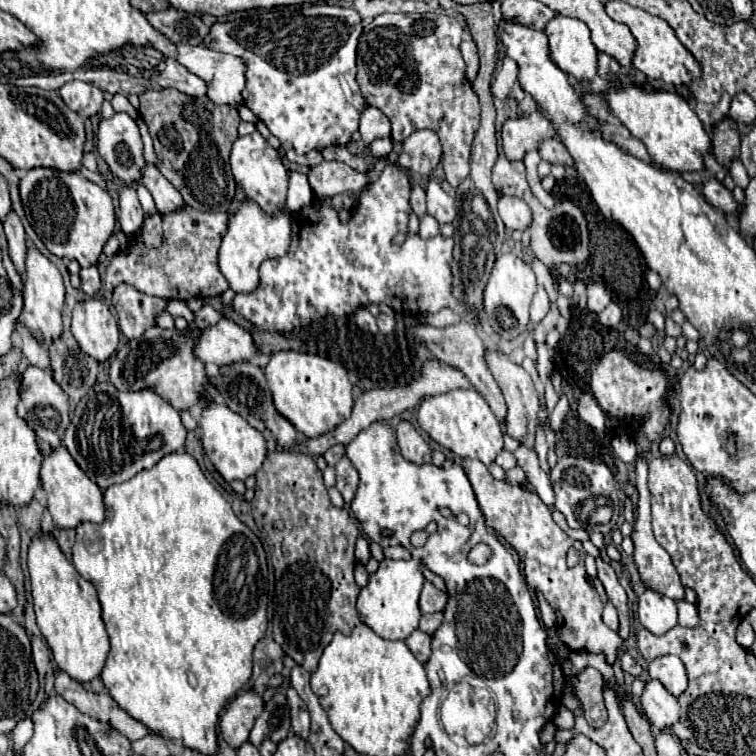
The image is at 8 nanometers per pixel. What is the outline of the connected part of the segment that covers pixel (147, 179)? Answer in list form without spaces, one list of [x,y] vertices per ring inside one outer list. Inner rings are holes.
[[[147,165],[143,169],[141,183],[153,195],[159,213],[173,213],[173,211],[181,211],[181,207],[185,207],[181,193],[159,173],[159,169],[155,165]]]

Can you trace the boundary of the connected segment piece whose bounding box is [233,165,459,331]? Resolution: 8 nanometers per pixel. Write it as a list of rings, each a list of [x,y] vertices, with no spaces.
[[[387,165],[381,177],[363,191],[357,211],[353,211],[351,219],[345,225],[331,209],[331,199],[295,213],[291,227],[291,247],[287,255],[279,259],[267,259],[261,265],[259,287],[249,295],[235,295],[233,299],[235,311],[241,313],[261,331],[291,331],[325,315],[351,317],[357,307],[365,307],[369,303],[377,305],[381,301],[399,313],[405,311],[413,315],[435,313],[443,307],[455,309],[459,303],[451,295],[453,239],[451,237],[445,239],[439,235],[429,241],[423,241],[419,235],[409,235],[401,247],[395,247],[391,243],[397,233],[407,233],[409,189],[411,189],[409,177],[401,173],[395,165]]]

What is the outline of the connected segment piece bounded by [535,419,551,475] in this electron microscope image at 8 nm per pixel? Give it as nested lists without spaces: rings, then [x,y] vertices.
[[[537,419],[537,429],[535,437],[535,451],[538,456],[540,467],[546,474],[549,475],[551,470],[547,462],[547,454],[549,447],[547,445],[545,434],[541,427],[539,419]]]

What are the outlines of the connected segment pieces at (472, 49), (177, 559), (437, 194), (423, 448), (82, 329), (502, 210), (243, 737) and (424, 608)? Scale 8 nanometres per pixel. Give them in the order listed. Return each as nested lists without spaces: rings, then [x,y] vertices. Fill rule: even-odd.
[[[463,39],[461,43],[461,53],[463,53],[463,59],[467,63],[467,79],[473,81],[477,71],[479,71],[479,57],[477,57],[477,45],[473,39]]]
[[[175,451],[165,455],[151,469],[143,469],[133,479],[111,485],[105,491],[105,521],[103,525],[83,523],[77,527],[77,541],[73,545],[73,565],[85,579],[89,579],[95,585],[99,593],[99,603],[103,609],[101,617],[111,641],[111,651],[107,655],[105,667],[99,677],[105,689],[109,691],[109,695],[119,703],[121,709],[125,709],[133,719],[141,721],[153,733],[159,733],[169,741],[181,741],[183,747],[199,751],[203,755],[215,755],[219,751],[217,745],[219,713],[225,707],[225,703],[249,681],[253,647],[267,629],[267,595],[263,589],[269,571],[267,571],[267,559],[259,537],[253,535],[249,527],[243,525],[233,515],[229,501],[207,481],[195,457],[191,457],[185,451],[181,453]]]
[[[431,181],[427,187],[427,213],[435,217],[439,225],[451,223],[457,215],[455,199],[435,181]]]
[[[401,419],[395,427],[395,435],[397,435],[397,441],[399,441],[401,455],[407,461],[431,463],[431,447],[427,445],[427,441],[417,433],[417,429],[409,421]]]
[[[85,299],[75,305],[71,321],[79,347],[97,361],[107,361],[119,345],[119,327],[109,307],[99,299]]]
[[[503,195],[499,199],[499,215],[501,215],[507,229],[525,231],[533,221],[533,213],[531,213],[529,205],[517,197],[505,197]]]
[[[253,689],[239,693],[227,707],[227,711],[223,713],[219,727],[221,733],[225,737],[225,741],[239,749],[247,739],[249,739],[249,731],[257,719],[257,715],[261,715],[263,711],[263,697],[259,693],[255,693]]]
[[[425,581],[421,597],[419,597],[419,609],[421,609],[421,613],[443,611],[445,603],[447,603],[447,595],[443,591],[439,591],[433,583]]]

